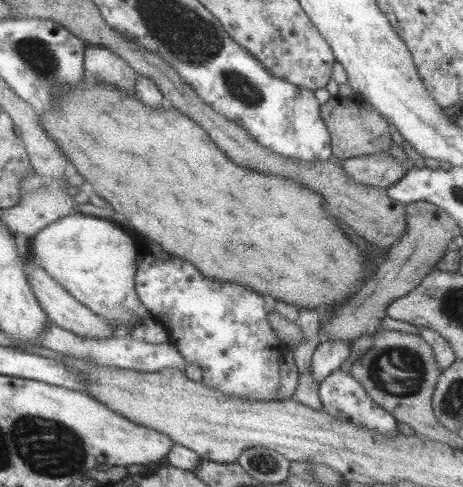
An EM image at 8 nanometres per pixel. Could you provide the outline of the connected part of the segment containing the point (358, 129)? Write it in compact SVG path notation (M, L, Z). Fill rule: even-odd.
M338 95L336 97L330 97L325 104L319 106L319 115L331 139L331 156L339 159L347 159L374 153L389 153L392 140L384 117L381 117L380 113L374 110L370 104L367 104L358 95L352 98L343 98Z

